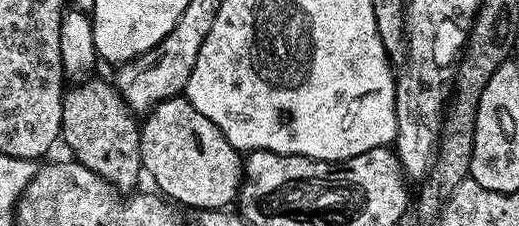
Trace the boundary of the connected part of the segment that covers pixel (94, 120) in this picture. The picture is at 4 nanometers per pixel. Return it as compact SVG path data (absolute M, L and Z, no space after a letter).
M86 77L65 91L61 139L73 150L76 162L106 179L118 191L129 193L143 175L139 119L109 79L97 78Z

